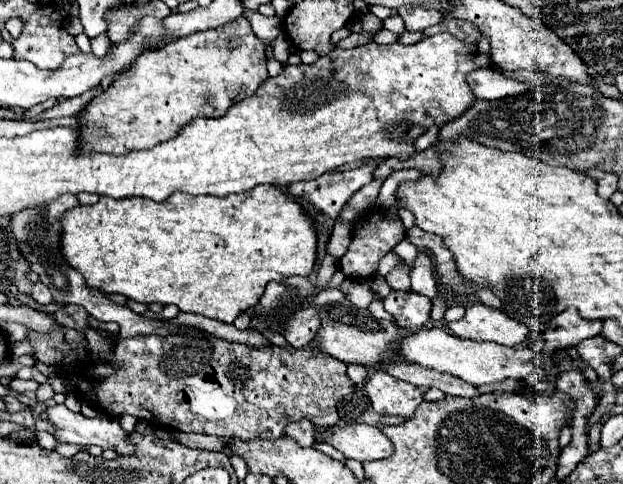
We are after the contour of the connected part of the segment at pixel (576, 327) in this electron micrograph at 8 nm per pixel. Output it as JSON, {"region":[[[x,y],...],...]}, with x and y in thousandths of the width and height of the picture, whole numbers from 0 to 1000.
{"region":[[[912,636],[912,640],[905,640],[902,649],[896,649],[892,657],[886,657],[880,665],[880,682],[873,686],[873,707],[876,707],[876,715],[883,723],[905,723],[915,711],[925,715],[925,711],[931,711],[941,698],[960,694],[963,682],[966,682],[966,661],[937,661],[937,657],[931,657],[925,636]]]}

